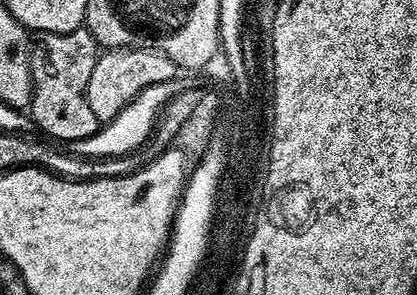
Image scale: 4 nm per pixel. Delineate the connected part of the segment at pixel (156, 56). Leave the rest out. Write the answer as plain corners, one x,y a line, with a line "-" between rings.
146,47
105,49
97,57
94,72
90,72
90,84
86,88
86,100
100,123
110,122
146,88
163,81
175,79
178,67
174,60
162,51

